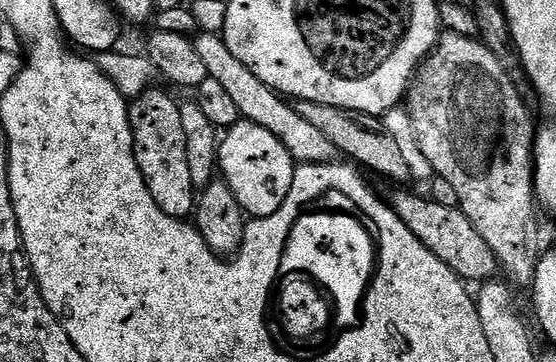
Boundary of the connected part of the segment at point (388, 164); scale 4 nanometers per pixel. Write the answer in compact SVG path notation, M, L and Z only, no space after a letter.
M299 101L296 102L295 108L299 115L307 119L307 122L326 135L327 139L334 144L338 154L346 153L349 156L346 158L350 162L360 163L366 170L371 169L395 181L410 180L407 159L403 159L403 151L395 144L395 139L391 139L391 135L378 118L359 111L351 111L347 107L331 107L327 103Z

